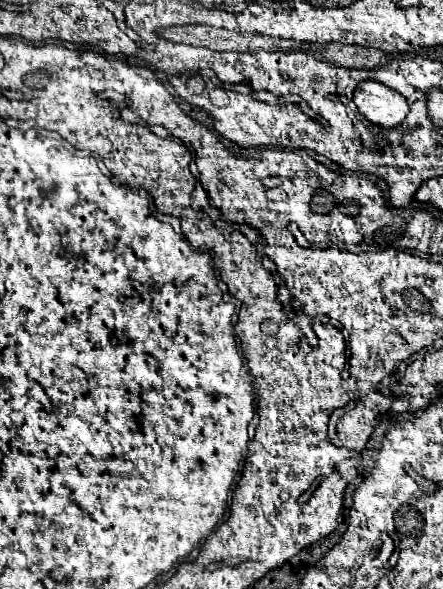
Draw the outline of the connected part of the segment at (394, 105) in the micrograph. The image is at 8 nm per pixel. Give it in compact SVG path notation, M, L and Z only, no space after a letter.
M364 80L358 84L354 92L354 104L366 120L378 122L384 128L396 126L408 114L404 96L374 80Z

